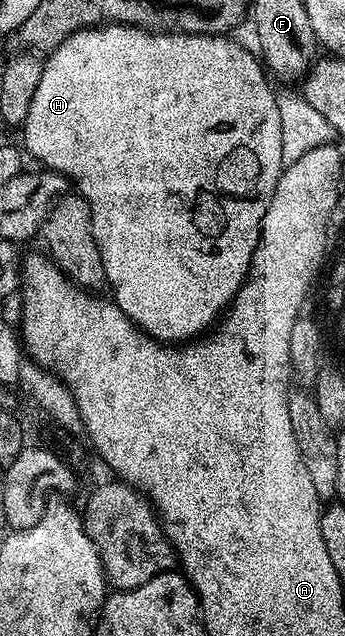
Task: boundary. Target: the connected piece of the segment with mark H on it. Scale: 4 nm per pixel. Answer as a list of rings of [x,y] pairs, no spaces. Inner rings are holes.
[[[106,23],[99,27],[87,27],[84,31],[76,31],[74,35],[68,35],[55,50],[48,52],[47,58],[44,60],[41,68],[39,83],[35,85],[35,95],[31,97],[31,107],[27,109],[27,117],[23,124],[26,147],[24,147],[24,150],[26,152],[29,150],[30,153],[41,162],[38,164],[40,164],[42,168],[50,171],[57,171],[59,174],[65,176],[66,180],[73,182],[74,179],[74,181],[77,182],[76,190],[87,201],[87,205],[91,209],[91,229],[93,230],[93,236],[97,242],[99,253],[103,257],[105,283],[107,287],[113,290],[113,292],[111,292],[113,302],[117,303],[119,309],[123,309],[125,316],[127,316],[136,327],[140,327],[149,338],[166,345],[180,345],[206,334],[206,332],[222,318],[223,312],[237,296],[239,289],[245,283],[248,276],[253,254],[259,245],[263,217],[267,213],[267,205],[271,205],[271,197],[275,193],[277,182],[283,170],[283,138],[280,128],[279,105],[277,104],[278,92],[268,87],[268,83],[271,83],[271,79],[267,74],[266,68],[263,66],[262,60],[258,58],[254,52],[253,56],[243,44],[236,43],[235,40],[229,38],[233,37],[230,37],[228,34],[186,35],[184,33],[158,33],[156,30],[146,29],[141,25],[130,25],[127,23]]]

